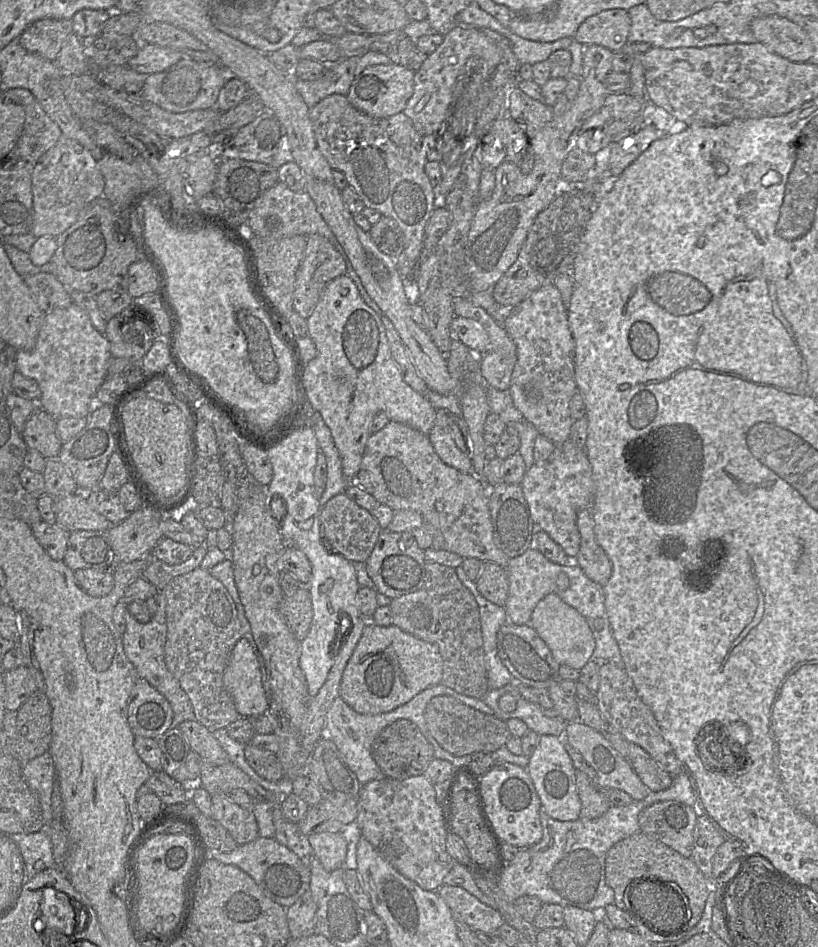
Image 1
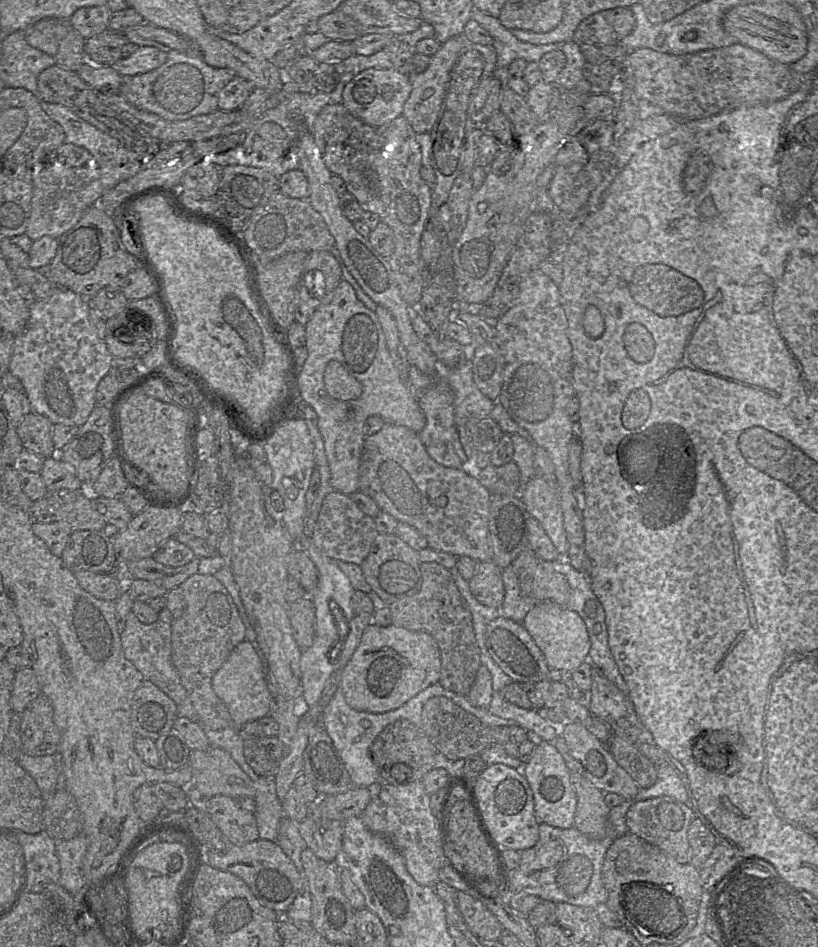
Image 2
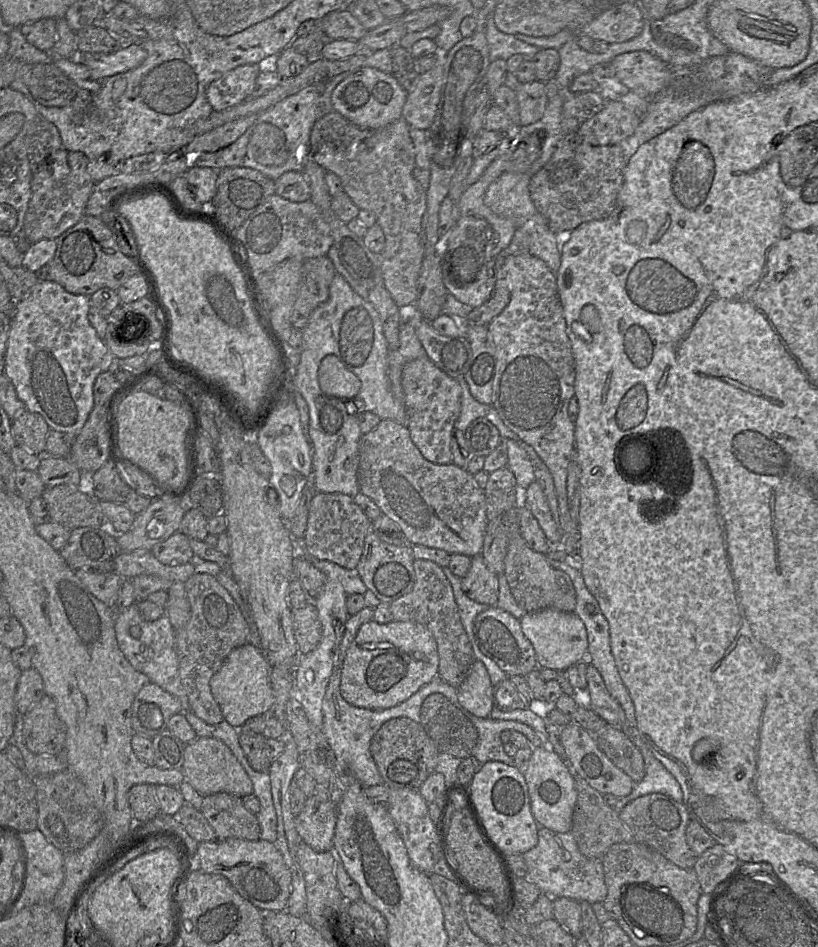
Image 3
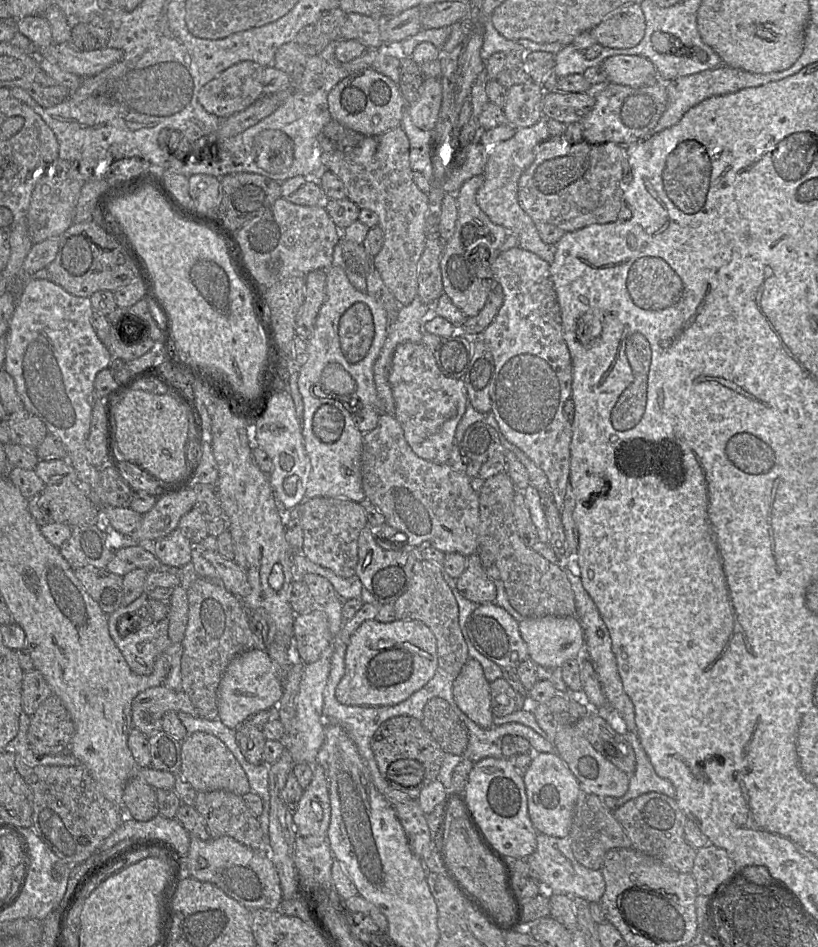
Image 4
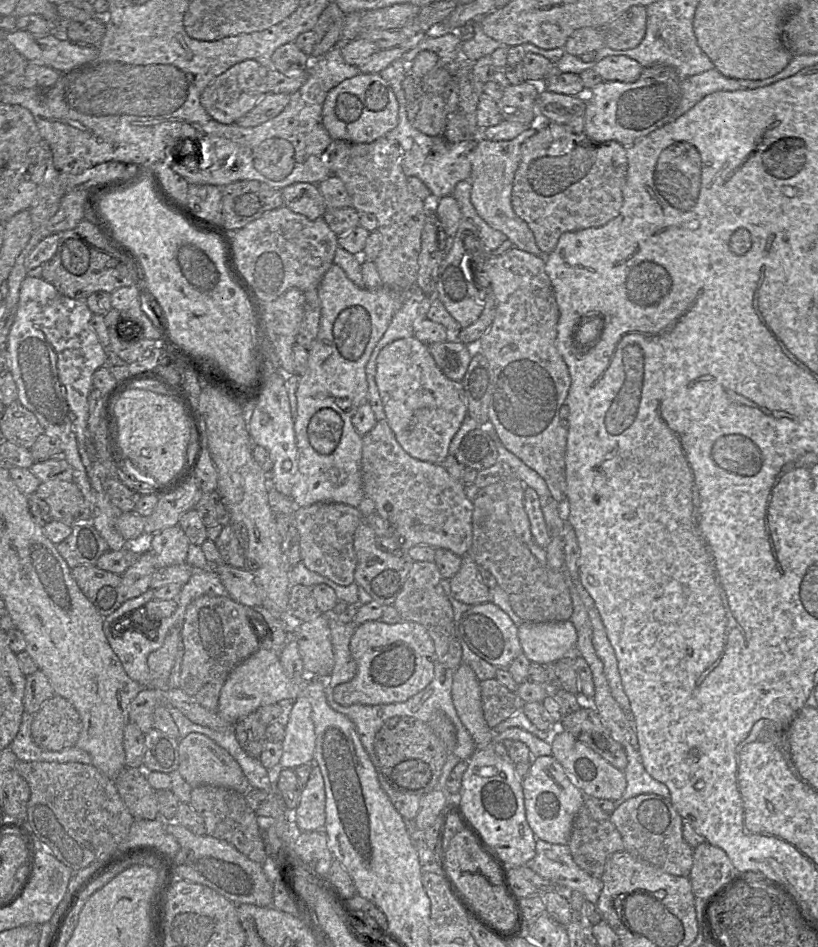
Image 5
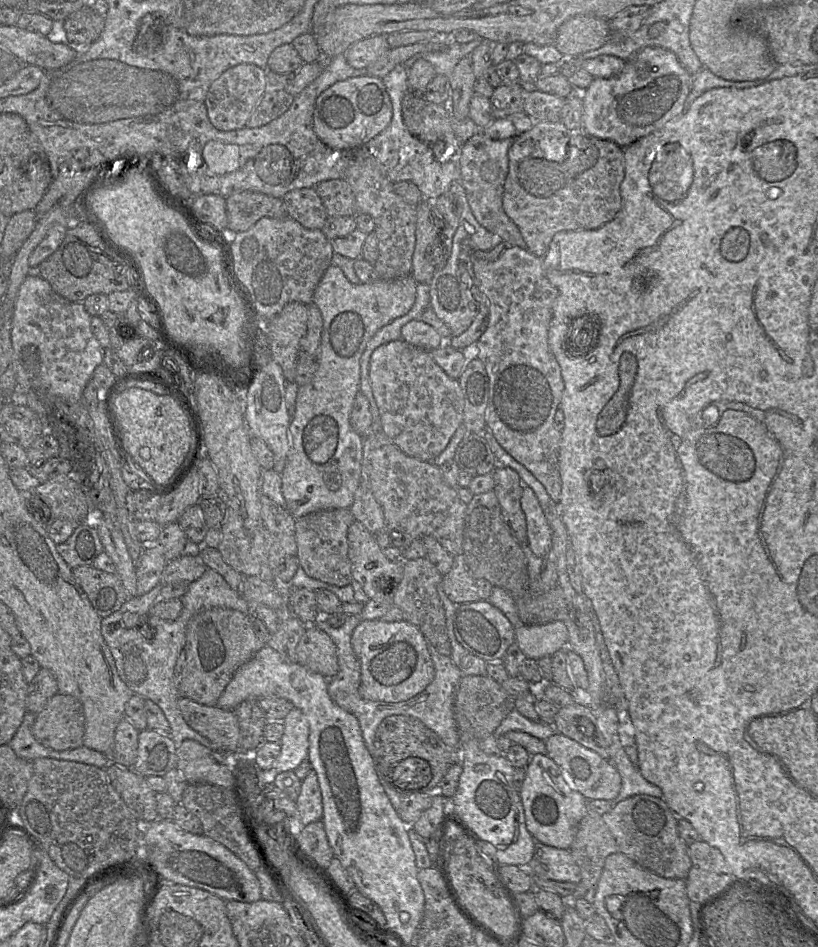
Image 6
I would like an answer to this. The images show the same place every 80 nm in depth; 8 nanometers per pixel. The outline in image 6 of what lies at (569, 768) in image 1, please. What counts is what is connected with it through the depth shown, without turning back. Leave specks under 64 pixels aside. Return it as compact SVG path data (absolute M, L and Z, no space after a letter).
M545 754L531 755L525 767L525 778L520 790L526 828L534 838L546 846L569 850L577 833L578 825L587 813L588 800L570 788L562 771Z

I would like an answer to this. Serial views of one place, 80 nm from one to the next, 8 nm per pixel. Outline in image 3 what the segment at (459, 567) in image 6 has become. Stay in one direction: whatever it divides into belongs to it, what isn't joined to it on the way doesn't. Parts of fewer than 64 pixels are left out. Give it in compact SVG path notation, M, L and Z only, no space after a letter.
M478 554L471 558L467 574L461 579L461 588L471 600L495 606L499 596L498 575L490 571L483 557Z

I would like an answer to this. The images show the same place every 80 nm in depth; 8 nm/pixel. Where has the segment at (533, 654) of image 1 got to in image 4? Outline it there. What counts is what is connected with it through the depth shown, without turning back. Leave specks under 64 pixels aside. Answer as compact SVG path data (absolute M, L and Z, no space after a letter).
M495 603L480 604L469 616L466 632L476 650L502 670L516 670L523 661L529 659L527 644L519 632L519 622Z

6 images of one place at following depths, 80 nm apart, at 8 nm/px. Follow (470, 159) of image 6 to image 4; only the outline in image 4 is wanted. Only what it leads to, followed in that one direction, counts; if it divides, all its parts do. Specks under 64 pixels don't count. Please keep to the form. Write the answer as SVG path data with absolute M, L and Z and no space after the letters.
M542 115L536 124L517 129L510 139L496 143L488 149L488 160L483 171L484 181L476 193L476 202L493 223L517 237L518 247L551 264L554 260L554 246L542 241L533 220L521 208L517 196L519 178L533 162L536 147L551 138L548 120L549 117Z

